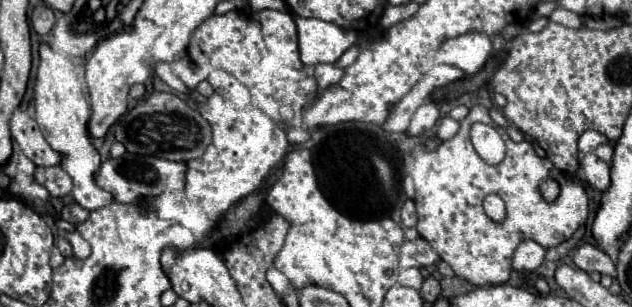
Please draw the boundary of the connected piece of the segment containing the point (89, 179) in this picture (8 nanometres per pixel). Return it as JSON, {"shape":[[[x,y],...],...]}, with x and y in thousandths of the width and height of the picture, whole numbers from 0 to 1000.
{"shape":[[[65,143],[62,156],[62,221],[59,221],[59,261],[55,261],[55,391],[78,463],[78,476],[93,495],[97,515],[97,547],[116,580],[116,645],[119,658],[134,678],[134,684],[153,684],[176,671],[179,638],[176,625],[157,612],[150,599],[150,560],[160,547],[160,508],[153,482],[144,463],[144,443],[138,430],[138,397],[144,378],[141,339],[128,306],[128,274],[116,235],[116,208],[109,189],[84,169],[74,143]]]}

